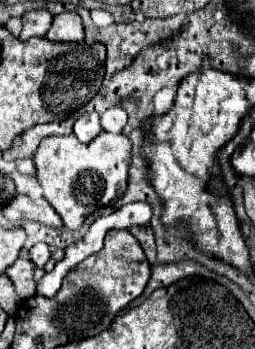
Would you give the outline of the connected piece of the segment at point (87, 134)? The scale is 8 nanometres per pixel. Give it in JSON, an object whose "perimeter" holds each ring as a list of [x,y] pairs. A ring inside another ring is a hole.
{"perimeter":[[[89,112],[89,114],[83,114],[81,118],[77,118],[77,122],[73,126],[73,132],[81,142],[91,142],[101,132],[99,114],[97,112]]]}

